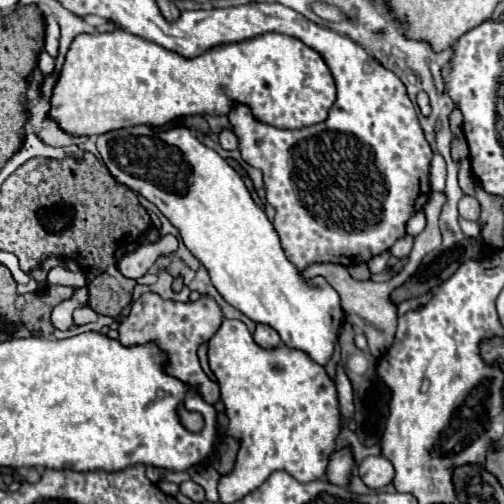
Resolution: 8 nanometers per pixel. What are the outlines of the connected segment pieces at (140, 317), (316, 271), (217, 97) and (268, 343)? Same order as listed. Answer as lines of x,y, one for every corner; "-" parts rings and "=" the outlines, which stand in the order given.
144,293
134,305
130,315
118,327
118,341
124,347
132,345
146,345
156,343
160,351
166,355
164,371
182,383
194,387
206,403
216,403
220,399
218,383
212,381
200,367
196,349
206,343
222,323
222,311
210,297
200,297
194,303
178,303
178,301
164,301
156,293
=
316,263
310,265
310,271
304,273
306,277
324,277
340,295
342,301
342,309
346,313
346,321
360,329
366,339
368,339
368,349
374,357
380,357
382,351
386,351
386,347
390,347
392,339
394,339
394,331
396,331
396,307
392,303
386,301
386,297
398,287
402,285
402,281
398,281
398,275
386,283
372,283
372,281
358,281
354,279
348,269
344,265
334,265
334,263
=
118,29
112,33
78,35
72,41
50,97
48,119
52,119
64,133
72,137
92,137
134,125
162,127
182,115
226,115
232,101
238,101
250,105
256,119
268,125
300,129
326,119
334,99
336,87
324,59
294,37
266,33
242,43
214,47
196,59
184,59
178,53
166,51
156,43
148,43
128,31
=
258,323
256,325
254,341
258,345
262,345
262,347
278,347
278,345
282,345
278,331
274,331
270,325
264,325
264,323

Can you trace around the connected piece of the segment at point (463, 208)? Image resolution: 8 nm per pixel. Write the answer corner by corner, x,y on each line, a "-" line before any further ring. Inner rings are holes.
463,195
458,204
458,211
460,211
460,215
462,215
464,219
476,221
478,215
480,215
480,205
478,205
478,201
474,197

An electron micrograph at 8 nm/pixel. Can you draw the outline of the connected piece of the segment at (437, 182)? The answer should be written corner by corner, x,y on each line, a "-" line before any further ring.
434,154
430,164
429,183
432,191
441,192
445,188
446,162
440,154

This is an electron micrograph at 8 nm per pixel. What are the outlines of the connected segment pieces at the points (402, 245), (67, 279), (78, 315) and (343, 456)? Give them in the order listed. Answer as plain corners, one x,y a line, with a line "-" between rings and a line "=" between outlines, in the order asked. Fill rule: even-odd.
402,237
398,239
398,243
394,243
394,247
390,249
390,255
396,259
402,259
402,257
408,257
410,249
412,249
412,237
=
54,267
50,269
48,273
48,283
58,283
58,285
68,285
68,287
74,287
76,283
82,283
86,285
86,277
84,273
72,273
68,269
62,269
62,267
=
80,307
78,311
74,311
74,325
86,325
96,319
98,319
98,315
90,307
=
342,449
342,451
334,451
334,455
330,455
330,465
328,465
328,481
334,485
348,485
348,477
350,477
350,469
352,469
354,461
350,455
350,449

